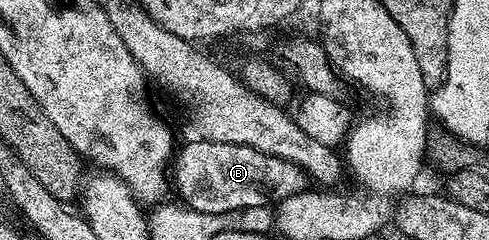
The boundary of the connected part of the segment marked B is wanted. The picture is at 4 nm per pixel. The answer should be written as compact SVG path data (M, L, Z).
M229 142L186 143L173 160L174 189L176 186L186 207L205 214L222 214L245 207L278 206L285 198L308 191L307 182L308 172L301 170L301 166L262 153L253 146Z

